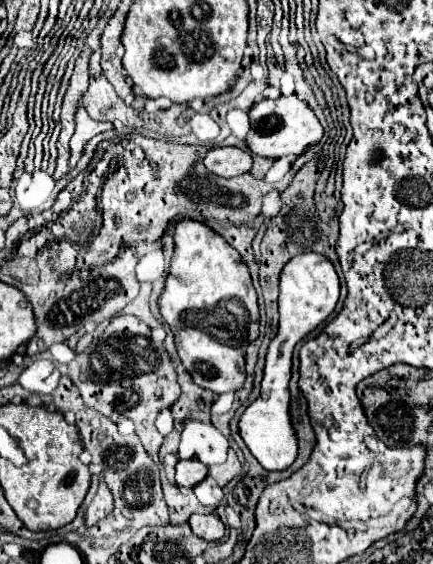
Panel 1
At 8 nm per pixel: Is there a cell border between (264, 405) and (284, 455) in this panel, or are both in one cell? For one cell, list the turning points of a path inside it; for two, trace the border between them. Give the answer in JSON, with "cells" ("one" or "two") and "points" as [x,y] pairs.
{"cells":"one","points":[[277,426]]}

